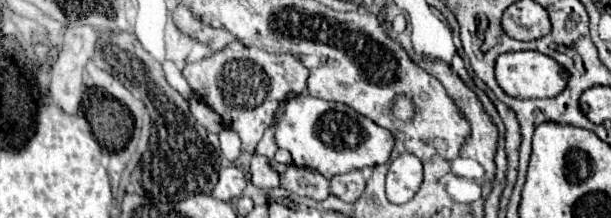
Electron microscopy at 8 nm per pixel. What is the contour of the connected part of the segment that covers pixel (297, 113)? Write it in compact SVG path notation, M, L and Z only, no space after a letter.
M294 95L286 99L284 113L280 109L276 115L276 143L292 153L294 165L314 169L326 179L332 179L334 175L352 169L386 163L394 147L394 137L388 129L376 125L372 119L356 113L344 103L312 95Z

